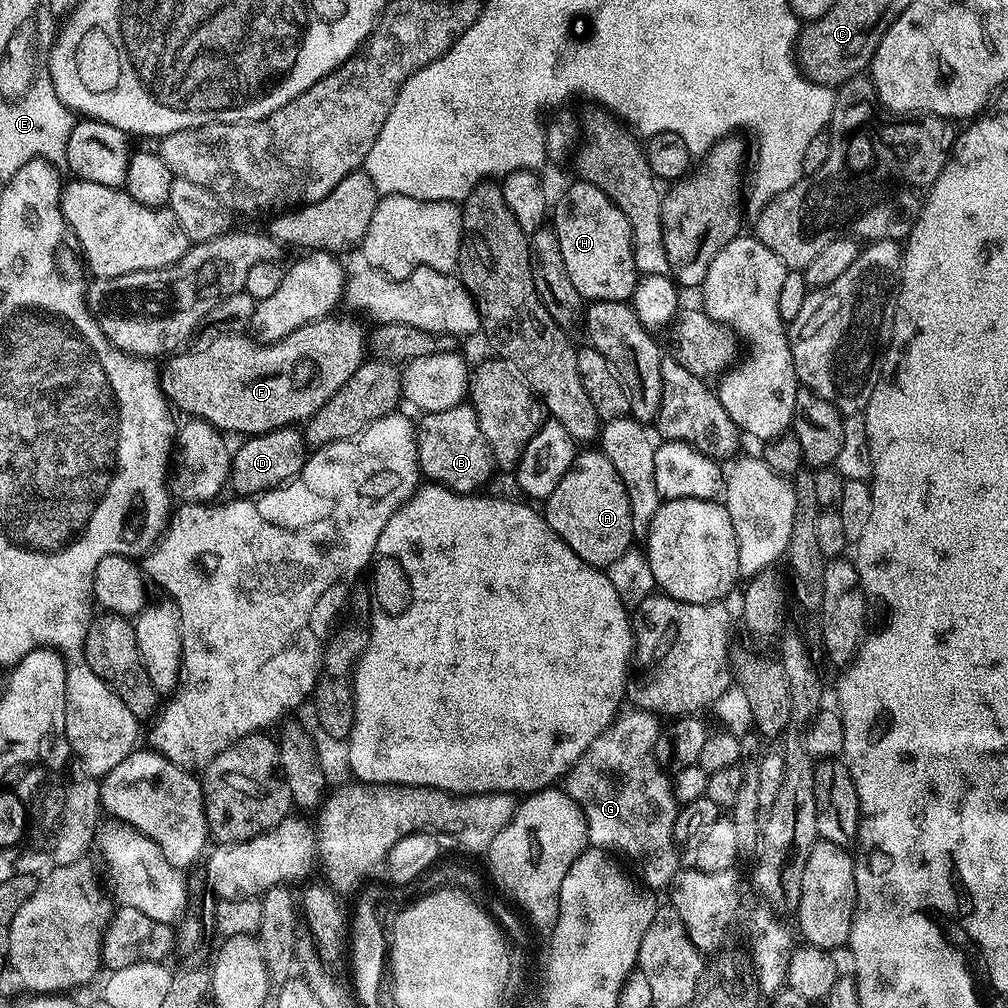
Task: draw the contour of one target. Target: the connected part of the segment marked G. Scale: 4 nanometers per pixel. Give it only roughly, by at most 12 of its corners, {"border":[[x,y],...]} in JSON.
{"border":[[621,711],[562,788],[589,845],[667,889],[678,811],[657,713]]}

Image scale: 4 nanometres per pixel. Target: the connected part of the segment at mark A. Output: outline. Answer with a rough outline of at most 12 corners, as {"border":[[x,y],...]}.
{"border":[[581,451],[544,520],[601,570],[633,547],[626,486]]}

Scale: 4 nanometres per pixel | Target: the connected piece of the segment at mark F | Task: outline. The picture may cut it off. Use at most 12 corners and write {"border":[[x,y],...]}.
{"border":[[315,320],[173,355],[162,387],[225,434],[308,421],[366,356]]}

